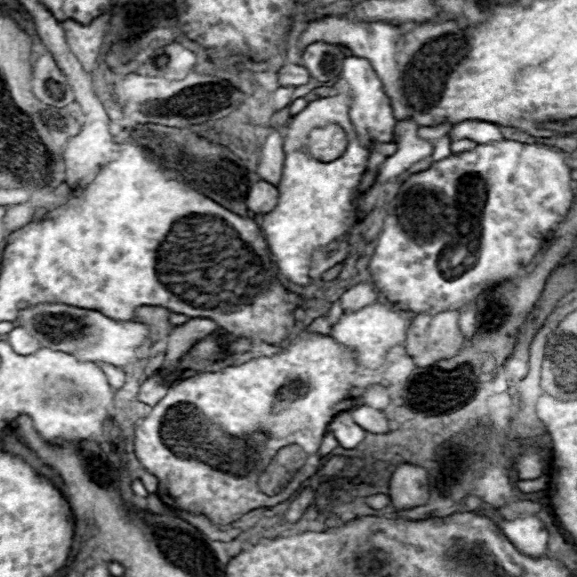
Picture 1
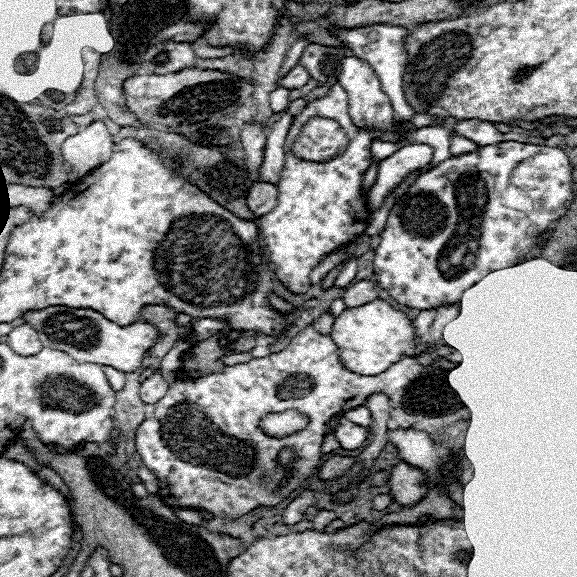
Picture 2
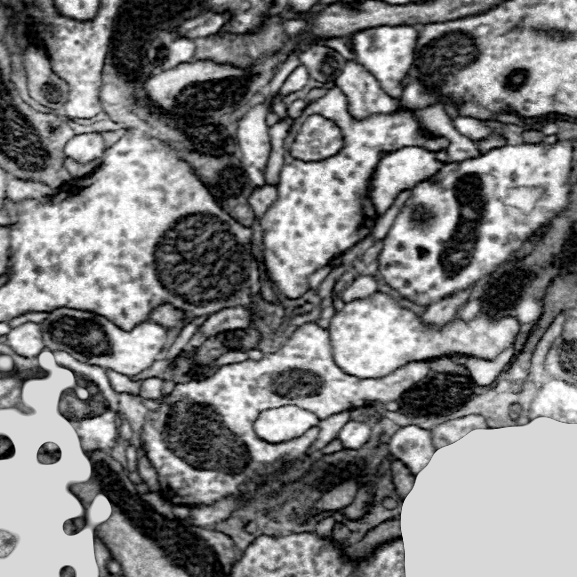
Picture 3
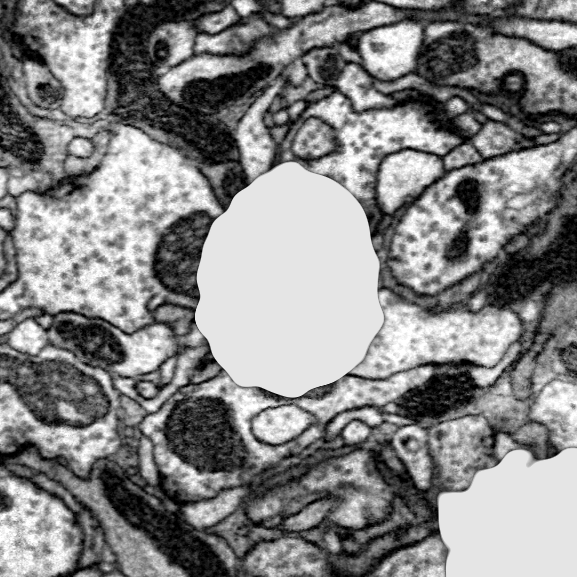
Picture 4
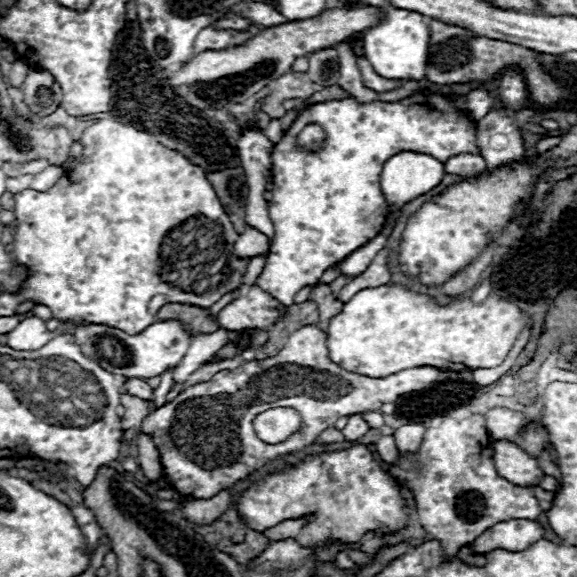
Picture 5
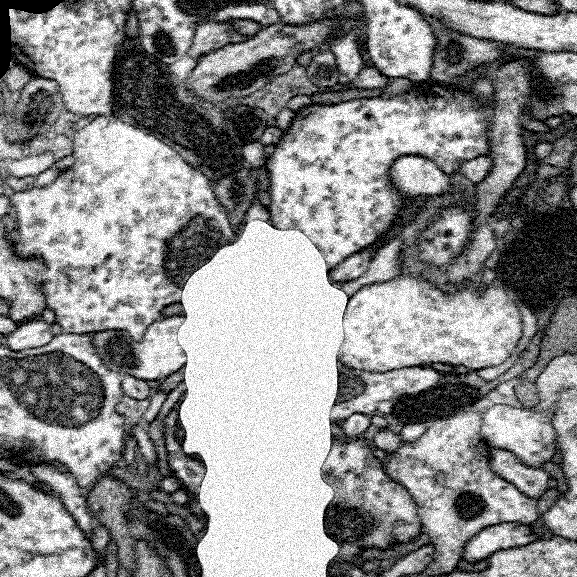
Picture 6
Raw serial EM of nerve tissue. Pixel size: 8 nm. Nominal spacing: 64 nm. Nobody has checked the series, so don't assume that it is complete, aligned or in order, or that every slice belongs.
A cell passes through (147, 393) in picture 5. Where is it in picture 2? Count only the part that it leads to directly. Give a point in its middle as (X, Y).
(152, 390)

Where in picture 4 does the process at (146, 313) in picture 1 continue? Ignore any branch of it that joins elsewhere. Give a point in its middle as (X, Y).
(180, 318)

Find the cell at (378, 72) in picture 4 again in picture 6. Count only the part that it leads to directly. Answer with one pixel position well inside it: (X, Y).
(400, 43)

